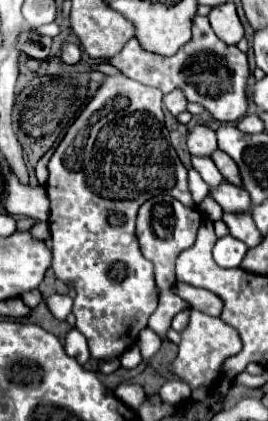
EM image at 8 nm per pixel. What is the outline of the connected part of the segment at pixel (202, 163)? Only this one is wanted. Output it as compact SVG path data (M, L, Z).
M192 155L192 167L202 175L202 179L208 183L208 187L218 187L224 181L224 177L220 175L220 171L216 169L216 165L212 163L210 157Z

